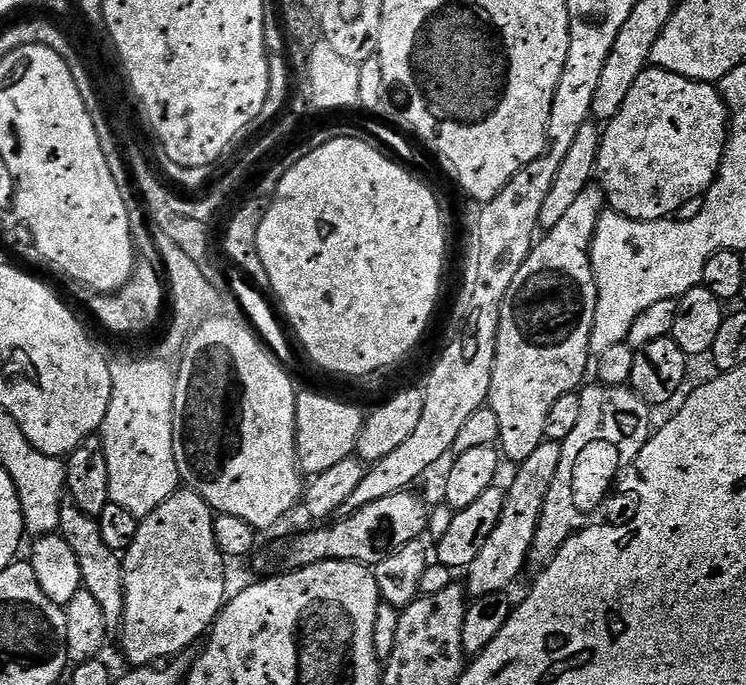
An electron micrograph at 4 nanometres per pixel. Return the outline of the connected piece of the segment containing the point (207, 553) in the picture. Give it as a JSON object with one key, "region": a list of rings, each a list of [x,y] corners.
{"region":[[[177,490],[140,520],[138,534],[122,559],[124,619],[118,635],[129,665],[156,666],[187,653],[191,644],[199,645],[226,603],[226,558],[214,538],[211,506],[194,491]]]}

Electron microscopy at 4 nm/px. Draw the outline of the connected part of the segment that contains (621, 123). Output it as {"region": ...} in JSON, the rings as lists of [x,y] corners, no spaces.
{"region":[[[645,68],[638,82],[634,82],[630,94],[626,94],[622,110],[618,110],[613,120],[607,121],[600,137],[596,176],[604,189],[607,207],[631,220],[675,217],[686,202],[704,196],[716,181],[729,139],[730,113],[716,84],[682,78],[665,68]]]}

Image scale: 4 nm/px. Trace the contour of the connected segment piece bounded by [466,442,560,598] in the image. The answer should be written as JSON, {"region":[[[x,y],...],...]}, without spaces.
{"region":[[[545,442],[515,469],[516,477],[513,478],[512,485],[507,485],[506,488],[502,518],[498,518],[494,534],[486,538],[486,546],[478,550],[478,558],[474,558],[474,562],[470,562],[466,569],[466,589],[469,597],[508,592],[511,584],[519,578],[524,563],[529,563],[544,499],[546,494],[550,494],[550,482],[554,482],[554,474],[558,474],[559,461],[560,444]]]}

